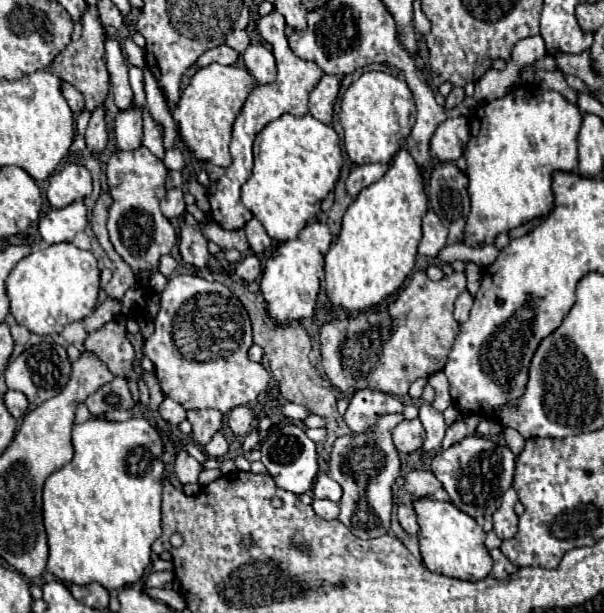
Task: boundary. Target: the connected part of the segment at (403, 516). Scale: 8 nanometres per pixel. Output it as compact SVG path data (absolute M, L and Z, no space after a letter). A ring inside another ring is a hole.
M412 504L398 506L398 520L406 532L410 532L410 534L418 532L418 520L416 520L416 512L414 512Z

